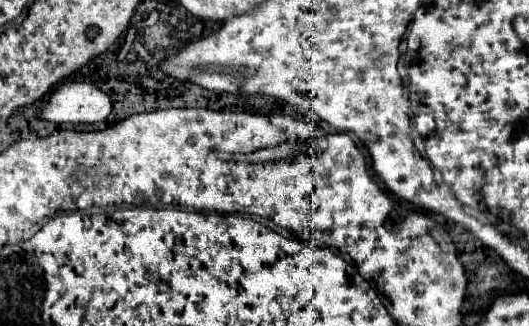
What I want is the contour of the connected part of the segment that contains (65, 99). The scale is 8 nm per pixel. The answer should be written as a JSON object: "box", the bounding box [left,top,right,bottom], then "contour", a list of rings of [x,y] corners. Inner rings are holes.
{"box":[39,81,113,123],"contour":[[[65,81],[53,89],[39,119],[51,123],[101,123],[113,105],[107,93],[87,81]]]}

